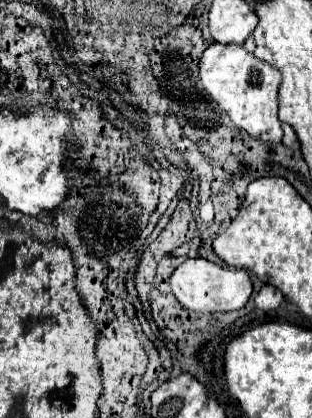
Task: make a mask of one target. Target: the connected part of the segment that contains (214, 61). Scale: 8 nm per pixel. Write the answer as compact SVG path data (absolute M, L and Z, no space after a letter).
M213 43L201 55L199 75L203 87L213 95L219 107L227 111L235 125L245 129L253 139L261 139L265 143L281 143L283 129L277 117L281 73L273 65L257 59L253 53L247 53L243 45Z

